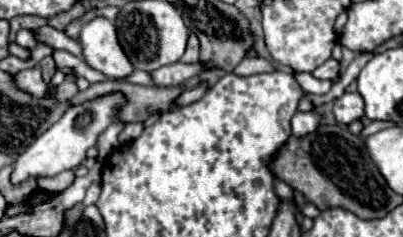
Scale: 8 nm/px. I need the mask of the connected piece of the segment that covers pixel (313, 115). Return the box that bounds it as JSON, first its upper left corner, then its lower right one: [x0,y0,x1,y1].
[291,112,319,136]

